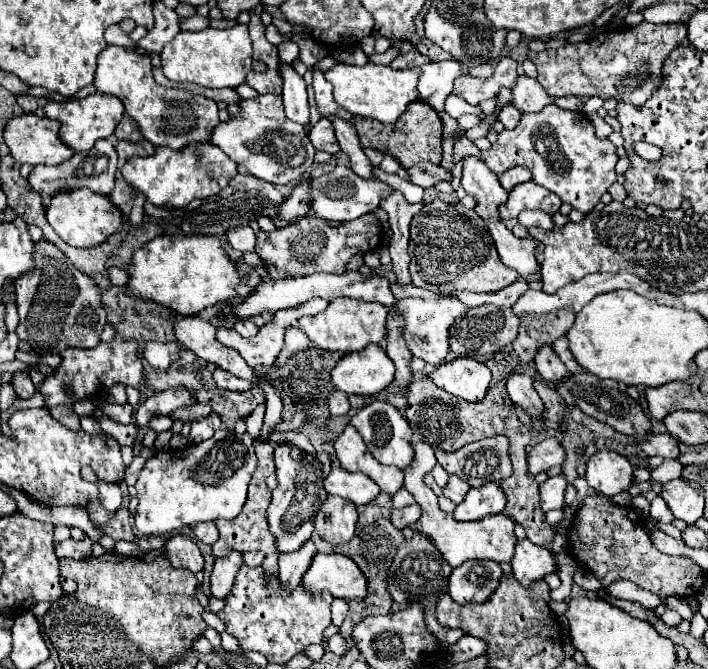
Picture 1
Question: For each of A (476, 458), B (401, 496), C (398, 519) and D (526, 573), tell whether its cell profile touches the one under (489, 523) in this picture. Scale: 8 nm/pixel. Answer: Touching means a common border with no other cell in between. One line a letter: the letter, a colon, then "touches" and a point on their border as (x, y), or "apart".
A: touches (435, 455)
B: touches (410, 492)
C: touches (419, 516)
D: touches (513, 552)

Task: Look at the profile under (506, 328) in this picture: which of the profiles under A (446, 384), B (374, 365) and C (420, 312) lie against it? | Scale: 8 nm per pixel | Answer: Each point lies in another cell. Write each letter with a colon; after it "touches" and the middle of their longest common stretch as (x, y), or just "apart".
A: touches (468, 356)
B: apart
C: touches (450, 329)

